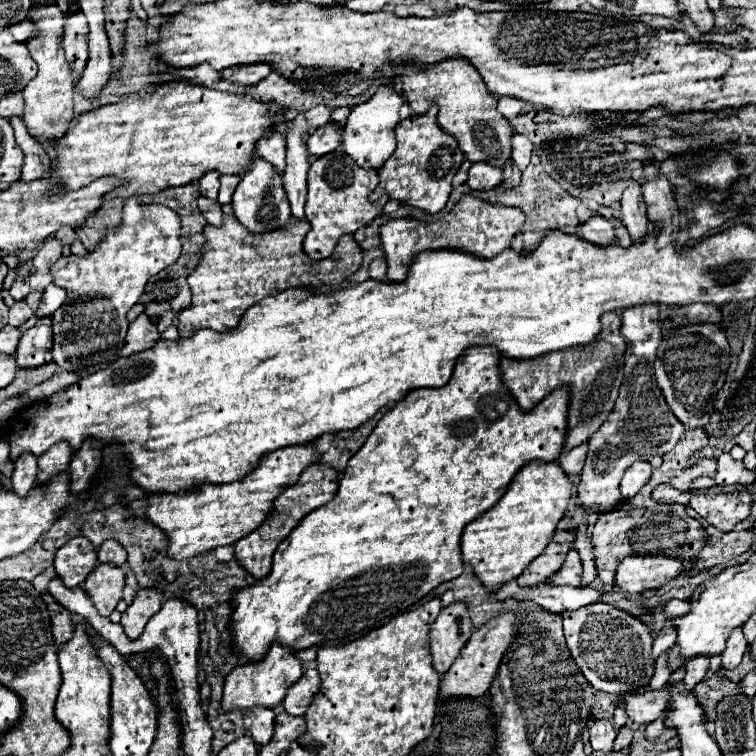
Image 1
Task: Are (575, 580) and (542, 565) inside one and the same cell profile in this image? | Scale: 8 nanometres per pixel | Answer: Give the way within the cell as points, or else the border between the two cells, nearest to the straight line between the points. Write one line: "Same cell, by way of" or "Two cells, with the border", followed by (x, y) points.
Two cells, with the border (548, 583), (548, 579), (561, 569), (561, 566), (563, 566), (564, 561), (567, 559), (569, 550), (574, 547)

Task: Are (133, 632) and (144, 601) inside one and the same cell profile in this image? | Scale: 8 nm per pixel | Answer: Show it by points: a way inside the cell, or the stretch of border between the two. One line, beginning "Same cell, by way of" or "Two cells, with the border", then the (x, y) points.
Same cell, by way of (132, 619)

